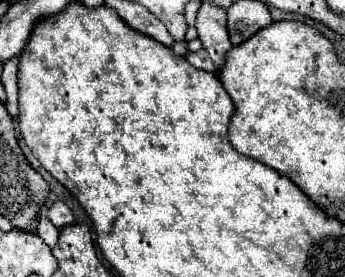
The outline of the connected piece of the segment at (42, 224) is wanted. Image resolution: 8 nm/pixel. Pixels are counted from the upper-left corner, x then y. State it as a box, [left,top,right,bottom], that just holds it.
[36,217,58,249]

